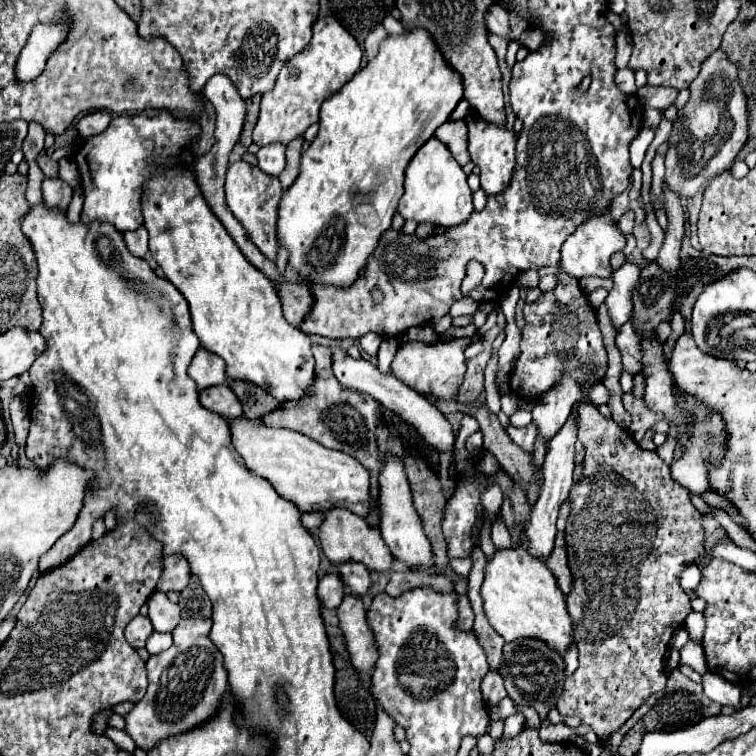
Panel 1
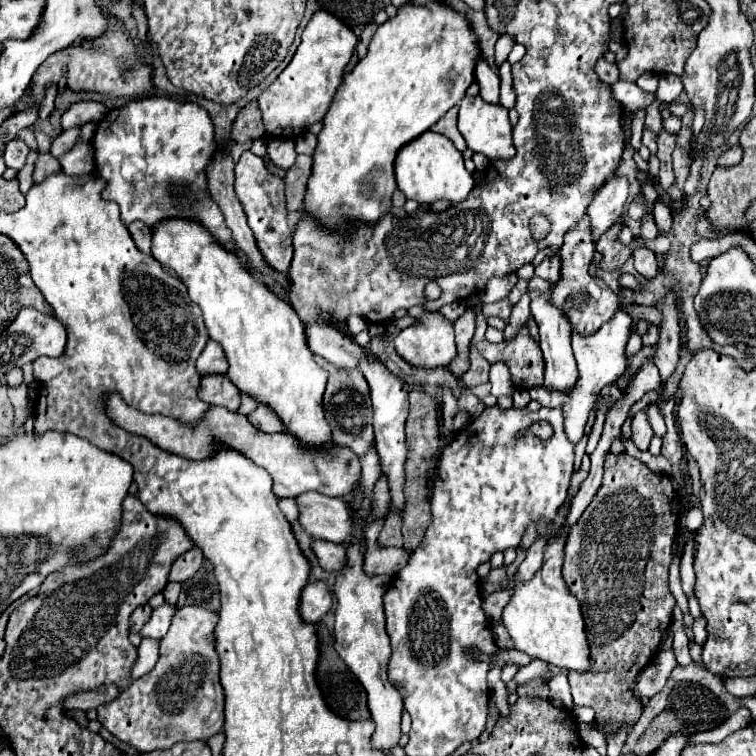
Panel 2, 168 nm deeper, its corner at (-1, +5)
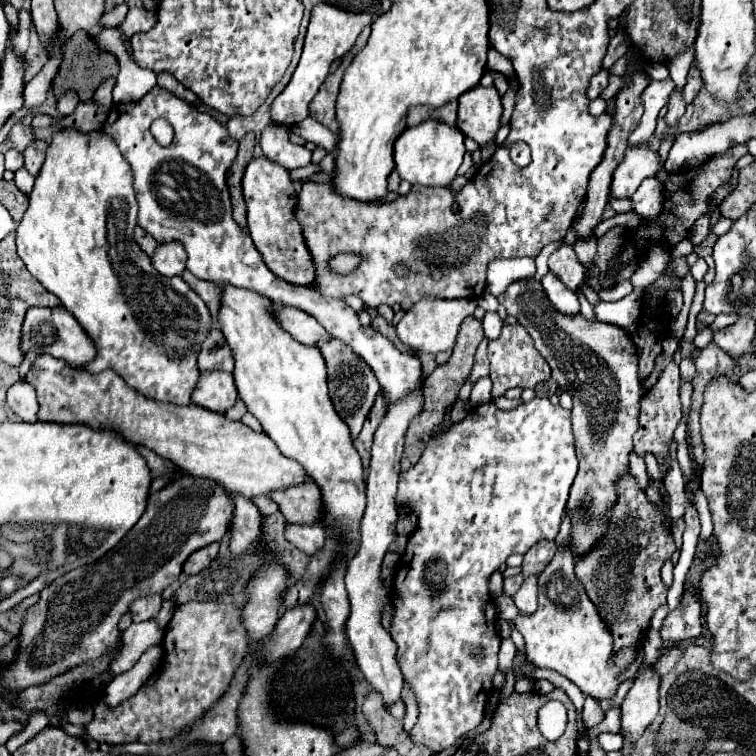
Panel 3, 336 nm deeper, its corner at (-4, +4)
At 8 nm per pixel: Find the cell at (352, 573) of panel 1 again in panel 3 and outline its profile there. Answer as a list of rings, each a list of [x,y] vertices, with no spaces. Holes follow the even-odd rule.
[[[288,524],[284,536],[286,536],[286,540],[288,540],[290,544],[294,544],[298,550],[302,550],[302,552],[308,554],[308,556],[312,556],[314,552],[318,552],[318,550],[324,546],[326,530],[324,530],[322,526],[316,526],[316,524],[306,524],[306,526]]]

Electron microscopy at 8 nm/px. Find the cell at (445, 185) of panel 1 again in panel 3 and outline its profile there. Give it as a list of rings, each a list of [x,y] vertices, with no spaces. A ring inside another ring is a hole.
[[[424,120],[416,126],[408,126],[394,146],[394,164],[402,180],[422,186],[448,186],[466,154],[464,132],[440,120]]]

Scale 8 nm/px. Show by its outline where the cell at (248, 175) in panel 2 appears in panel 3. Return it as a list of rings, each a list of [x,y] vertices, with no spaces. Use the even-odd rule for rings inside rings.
[[[254,158],[246,174],[242,178],[244,188],[244,200],[248,206],[248,232],[262,254],[266,266],[282,280],[296,284],[296,286],[312,286],[316,278],[316,266],[312,260],[312,254],[306,246],[306,240],[302,236],[302,226],[298,224],[294,210],[296,210],[296,190],[290,180],[290,174],[266,160],[266,158]]]

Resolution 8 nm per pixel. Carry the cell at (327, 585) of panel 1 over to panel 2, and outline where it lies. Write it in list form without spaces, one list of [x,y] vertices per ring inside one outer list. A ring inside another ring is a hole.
[[[325,581],[309,583],[301,595],[301,607],[299,613],[305,621],[317,623],[323,619],[323,615],[331,609],[331,591]]]

